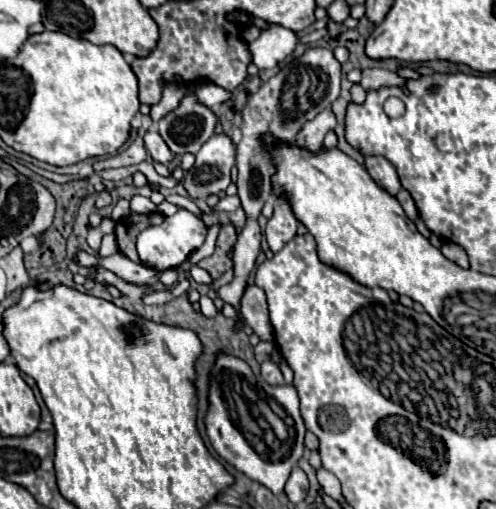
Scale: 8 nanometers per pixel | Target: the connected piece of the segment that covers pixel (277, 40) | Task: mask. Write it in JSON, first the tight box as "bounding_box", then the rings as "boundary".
{"bounding_box":[248,24,298,68],"boundary":[[[270,24],[266,30],[262,30],[258,40],[248,44],[248,48],[258,68],[274,68],[278,62],[294,52],[296,42],[298,36],[292,30]]]}

